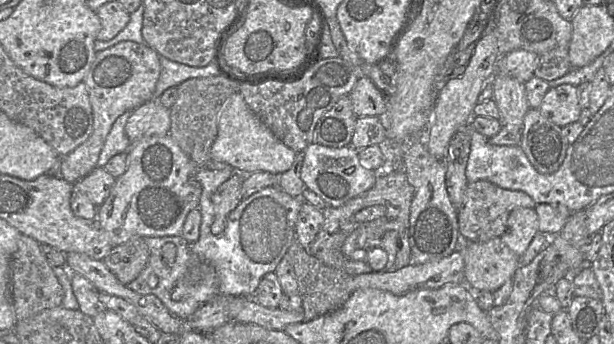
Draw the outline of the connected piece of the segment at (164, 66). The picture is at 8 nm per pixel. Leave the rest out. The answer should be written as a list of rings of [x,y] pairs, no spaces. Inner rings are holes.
[[[160,56],[159,60],[161,73],[154,93],[154,97],[156,98],[159,98],[166,89],[179,86],[190,78],[217,76],[217,68],[212,61],[204,67],[192,67],[174,62],[164,56]]]

